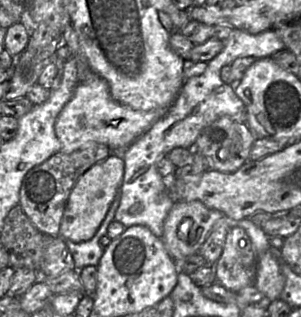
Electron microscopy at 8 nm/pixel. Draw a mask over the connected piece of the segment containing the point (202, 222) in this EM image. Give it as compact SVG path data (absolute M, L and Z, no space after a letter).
M199 200L175 201L163 227L162 241L174 261L197 254L222 212L206 207Z

